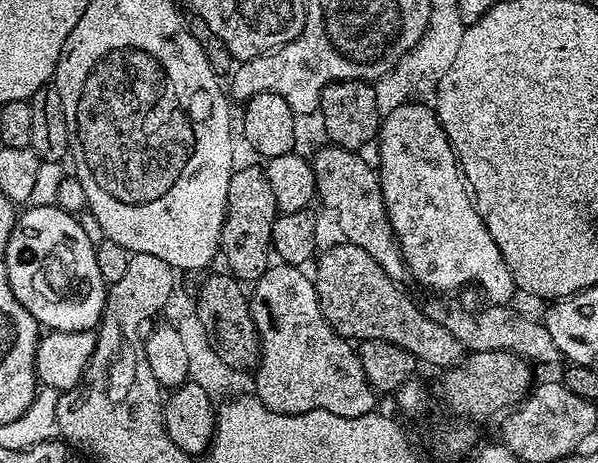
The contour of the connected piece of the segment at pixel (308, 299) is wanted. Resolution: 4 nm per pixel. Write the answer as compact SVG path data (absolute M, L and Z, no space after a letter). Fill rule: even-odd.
M274 262L267 268L266 273L264 273L262 277L253 281L252 288L254 288L254 293L252 291L249 293L248 301L250 303L250 313L254 319L254 329L258 332L258 347L260 349L257 365L252 372L252 375L254 375L253 395L258 398L261 404L268 406L273 412L279 412L280 414L304 414L312 410L328 410L340 418L369 416L375 411L374 399L376 399L376 393L374 387L366 380L364 366L358 357L357 347L355 347L351 341L347 340L345 336L340 335L340 333L338 333L338 331L324 318L324 314L320 310L318 295L314 290L314 281L307 273L305 276L302 271L303 269L301 267L293 264Z

